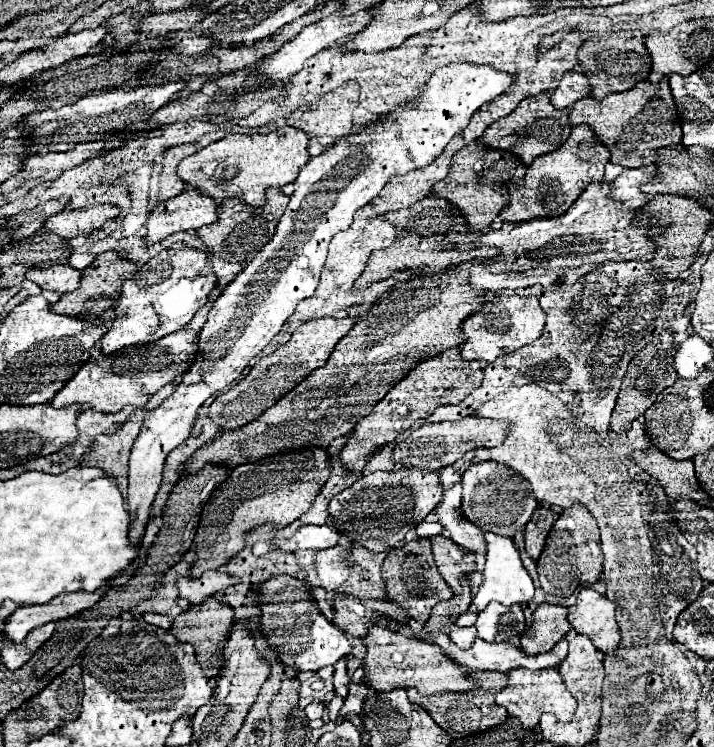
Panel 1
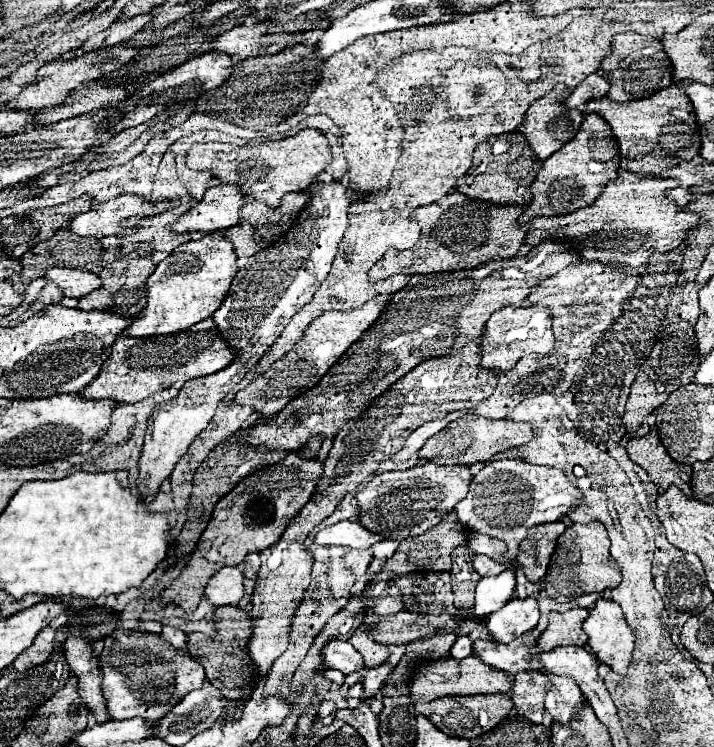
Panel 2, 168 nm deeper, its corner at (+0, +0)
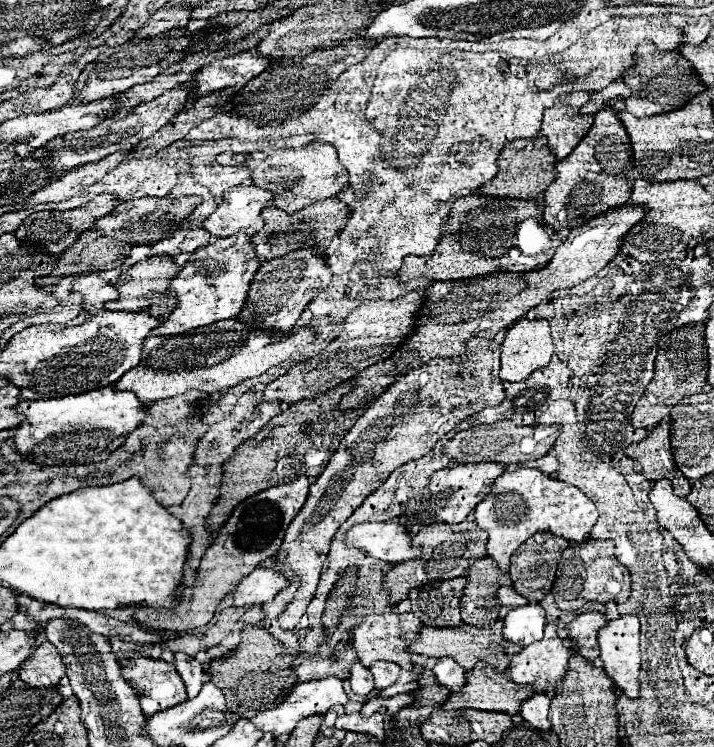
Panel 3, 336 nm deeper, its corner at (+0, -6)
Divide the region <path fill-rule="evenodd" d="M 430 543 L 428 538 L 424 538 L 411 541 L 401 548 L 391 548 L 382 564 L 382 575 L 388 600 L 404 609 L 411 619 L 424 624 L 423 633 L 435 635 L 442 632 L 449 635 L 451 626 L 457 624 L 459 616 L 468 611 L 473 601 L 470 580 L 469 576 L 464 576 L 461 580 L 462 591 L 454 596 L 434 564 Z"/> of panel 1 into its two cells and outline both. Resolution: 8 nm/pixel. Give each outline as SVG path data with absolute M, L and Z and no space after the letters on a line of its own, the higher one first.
M428 538L411 541L401 548L391 548L382 564L382 575L386 582L387 598L404 609L411 619L420 624L429 621L435 606L454 596L454 592L446 580L441 577L431 551L431 544Z
M469 576L462 578L461 588L460 594L435 606L429 621L423 625L423 633L435 635L442 632L449 635L451 626L457 624L459 616L468 611L473 601Z

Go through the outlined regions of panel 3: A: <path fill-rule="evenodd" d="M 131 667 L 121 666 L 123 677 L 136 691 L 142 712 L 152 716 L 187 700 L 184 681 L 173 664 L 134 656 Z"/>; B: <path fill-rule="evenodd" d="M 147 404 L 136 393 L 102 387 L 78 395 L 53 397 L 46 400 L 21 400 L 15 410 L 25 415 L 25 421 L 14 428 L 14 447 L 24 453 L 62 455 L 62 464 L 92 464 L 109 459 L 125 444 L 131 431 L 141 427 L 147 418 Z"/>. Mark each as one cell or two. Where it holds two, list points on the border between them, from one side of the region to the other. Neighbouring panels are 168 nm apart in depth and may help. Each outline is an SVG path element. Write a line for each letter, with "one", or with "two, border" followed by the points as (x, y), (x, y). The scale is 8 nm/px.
A: one
B: one

